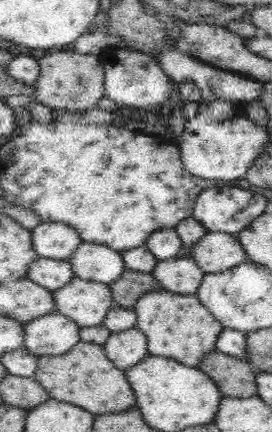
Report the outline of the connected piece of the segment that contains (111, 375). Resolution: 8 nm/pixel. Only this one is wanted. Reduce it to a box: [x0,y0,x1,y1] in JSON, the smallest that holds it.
[33,340,135,415]

